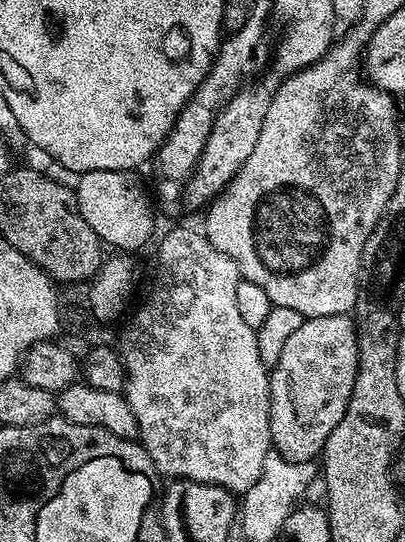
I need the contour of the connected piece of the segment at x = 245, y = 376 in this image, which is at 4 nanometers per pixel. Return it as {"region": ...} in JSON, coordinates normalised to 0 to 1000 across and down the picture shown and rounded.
{"region":[[[440,417],[420,424],[400,439],[390,454],[390,515],[380,520],[380,537],[370,552],[331,579],[331,589],[301,609],[301,625],[286,631],[286,644],[301,657],[311,681],[311,710],[306,725],[326,753],[326,768],[336,768],[341,808],[346,819],[380,851],[380,862],[393,876],[420,886],[457,886],[462,889],[501,889],[526,897],[548,897],[580,915],[598,915],[605,906],[632,891],[652,862],[654,843],[672,825],[667,821],[667,692],[659,675],[642,664],[637,618],[600,587],[583,563],[583,524],[593,507],[583,487],[553,472],[553,465],[533,465],[496,423],[467,424],[459,417]]]}

